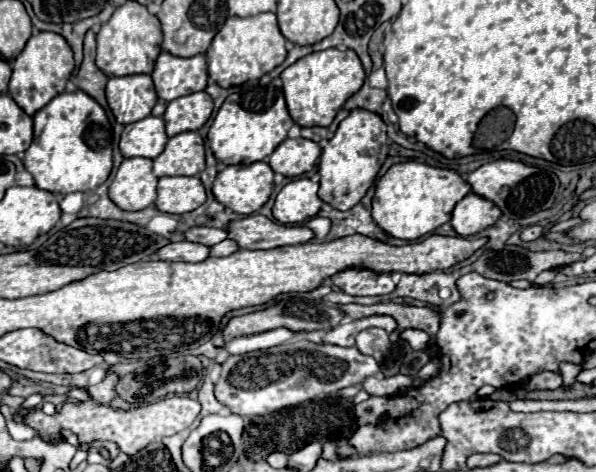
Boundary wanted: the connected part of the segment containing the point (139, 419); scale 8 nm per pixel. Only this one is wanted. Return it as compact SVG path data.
M106 370L104 378L94 384L88 386L88 400L82 402L64 402L60 410L56 410L56 414L48 416L42 410L24 410L20 414L20 418L24 420L24 424L28 424L30 428L36 430L38 438L52 444L54 440L66 440L66 436L62 434L62 430L70 430L80 444L92 444L92 442L114 442L118 444L118 448L132 456L138 450L142 450L144 446L148 446L150 442L161 441L164 437L172 436L176 432L182 432L184 428L188 428L196 416L200 414L200 404L198 400L190 398L188 394L182 396L166 396L162 400L156 400L152 404L144 404L144 406L132 406L132 408L112 408L110 402L118 396L116 394L116 384L118 384L118 374Z

